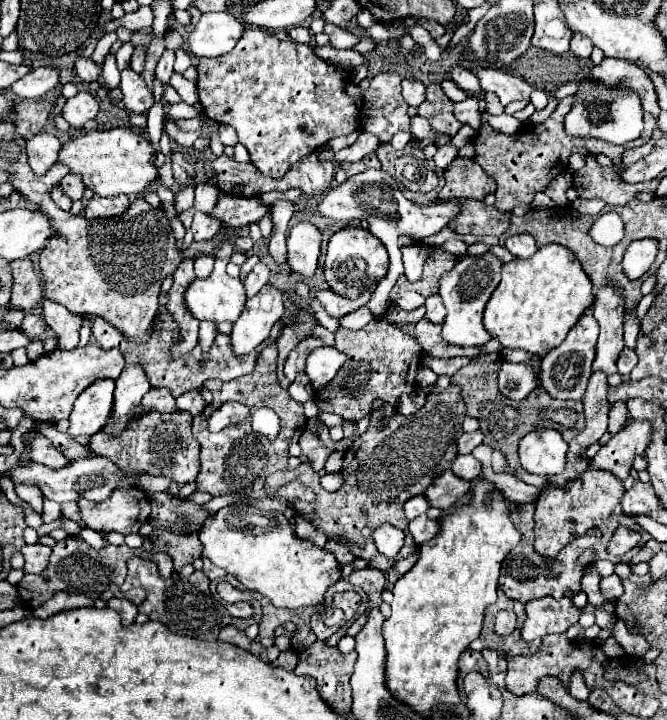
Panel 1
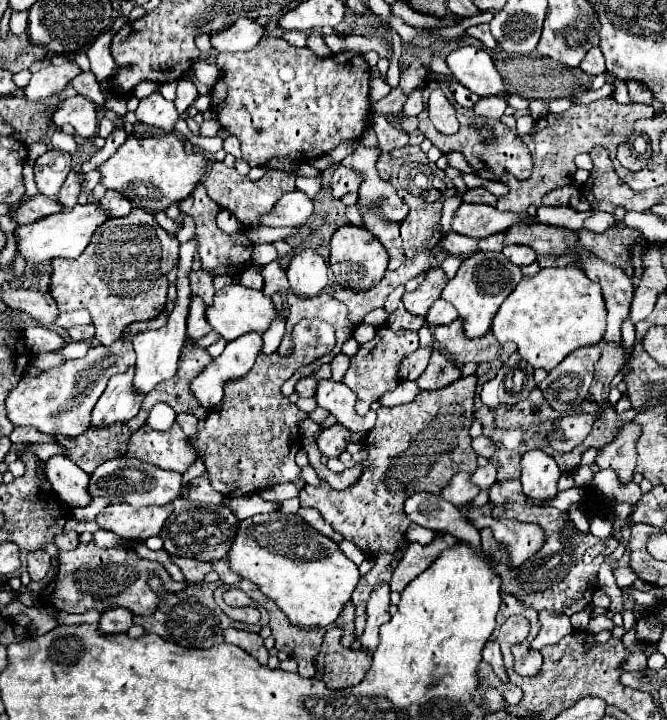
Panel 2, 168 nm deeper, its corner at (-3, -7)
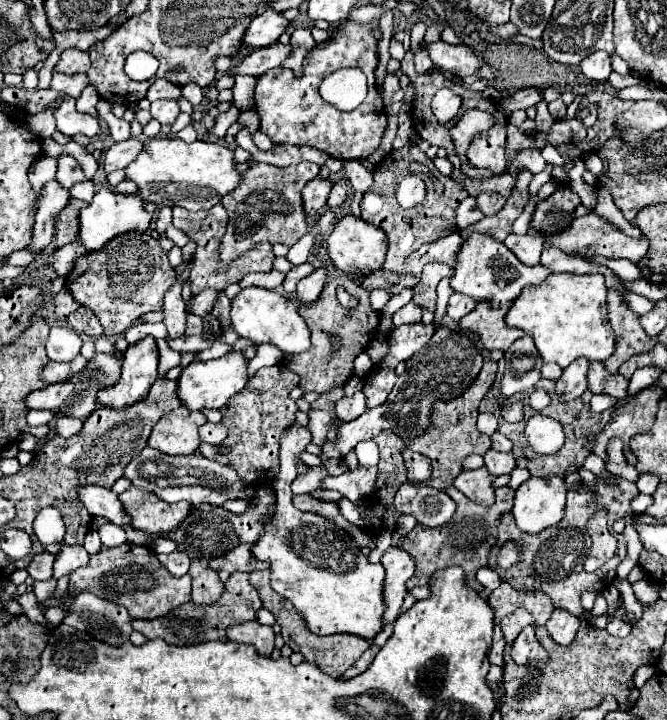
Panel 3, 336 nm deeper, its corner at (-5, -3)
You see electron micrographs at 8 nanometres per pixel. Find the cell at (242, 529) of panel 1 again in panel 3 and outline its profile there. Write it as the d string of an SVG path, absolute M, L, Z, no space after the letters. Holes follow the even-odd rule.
M293 423L281 437L281 471L275 477L277 515L265 525L253 555L271 563L271 585L305 617L307 627L315 635L349 633L371 643L383 629L383 579L381 563L369 563L353 537L325 517L305 513L291 503L291 483L297 477L301 453L313 435L307 427Z

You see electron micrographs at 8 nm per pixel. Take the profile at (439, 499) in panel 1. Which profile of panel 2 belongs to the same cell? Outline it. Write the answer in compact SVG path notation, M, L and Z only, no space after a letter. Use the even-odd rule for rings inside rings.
M457 473L449 481L449 485L441 491L441 499L461 507L467 501L471 501L477 493L479 493L479 489L469 481L469 473Z

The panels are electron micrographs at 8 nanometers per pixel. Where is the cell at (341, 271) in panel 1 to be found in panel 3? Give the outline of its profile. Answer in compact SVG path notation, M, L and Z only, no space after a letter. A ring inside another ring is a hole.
M347 215L335 225L333 233L329 235L327 251L337 269L341 269L343 273L355 273L355 275L365 277L365 275L371 275L373 271L379 271L379 267L385 263L387 235L383 229L379 229L355 215Z

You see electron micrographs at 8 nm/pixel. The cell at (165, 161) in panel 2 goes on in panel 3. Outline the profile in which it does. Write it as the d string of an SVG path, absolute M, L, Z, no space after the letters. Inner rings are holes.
M155 137L145 143L145 149L127 169L127 179L139 187L139 197L157 207L179 205L189 211L207 211L221 201L223 195L235 191L241 183L241 171L233 159L233 151L219 143L185 143L181 139Z

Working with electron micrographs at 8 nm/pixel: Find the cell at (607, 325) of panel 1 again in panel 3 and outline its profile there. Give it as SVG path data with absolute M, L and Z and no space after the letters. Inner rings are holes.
M589 211L585 217L577 217L569 229L557 233L557 235L543 235L547 245L553 245L565 253L573 253L573 255L605 255L609 259L629 259L633 263L637 263L649 249L649 241L645 239L645 235L641 237L629 237L623 231L619 231L613 223L601 219L597 213Z

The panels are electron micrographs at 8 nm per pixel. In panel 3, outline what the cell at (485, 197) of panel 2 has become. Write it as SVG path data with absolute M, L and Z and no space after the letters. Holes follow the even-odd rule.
M481 193L477 197L477 205L483 211L483 215L495 215L503 209L505 199L501 195L495 195L495 193Z

